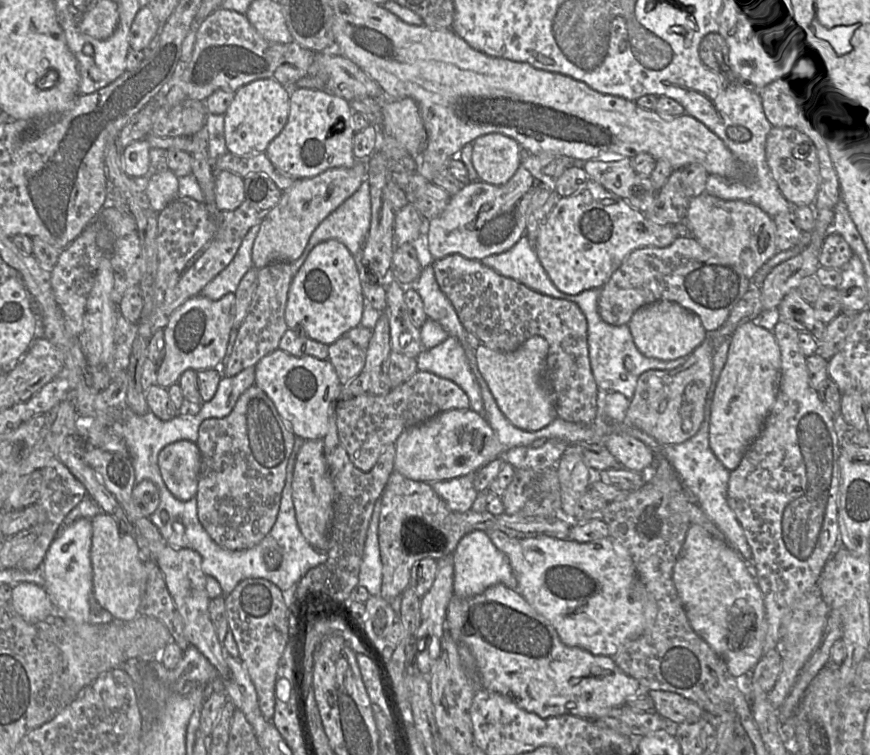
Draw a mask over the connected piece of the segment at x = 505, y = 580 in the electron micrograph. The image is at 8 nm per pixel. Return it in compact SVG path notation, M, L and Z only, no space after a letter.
M474 530L464 535L452 553L454 561L454 594L471 597L495 584L517 590L518 582L508 557L491 540L487 531Z

